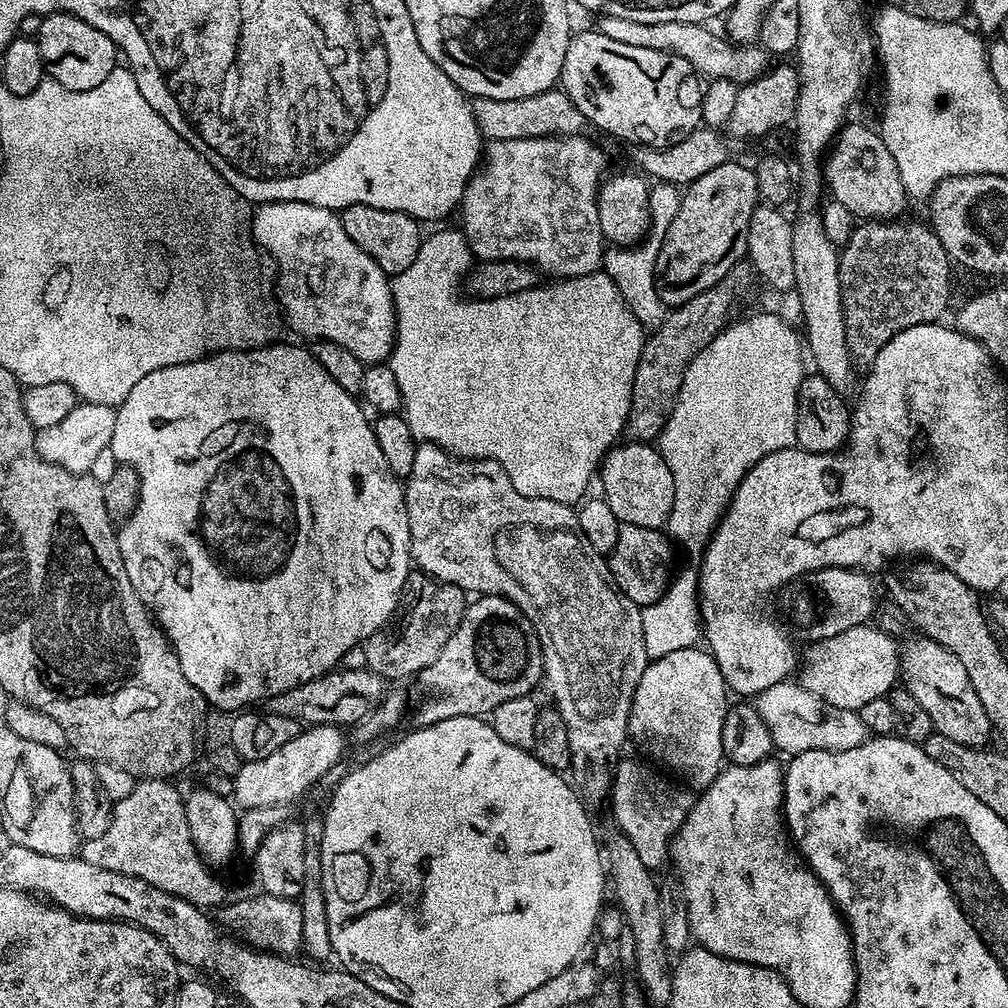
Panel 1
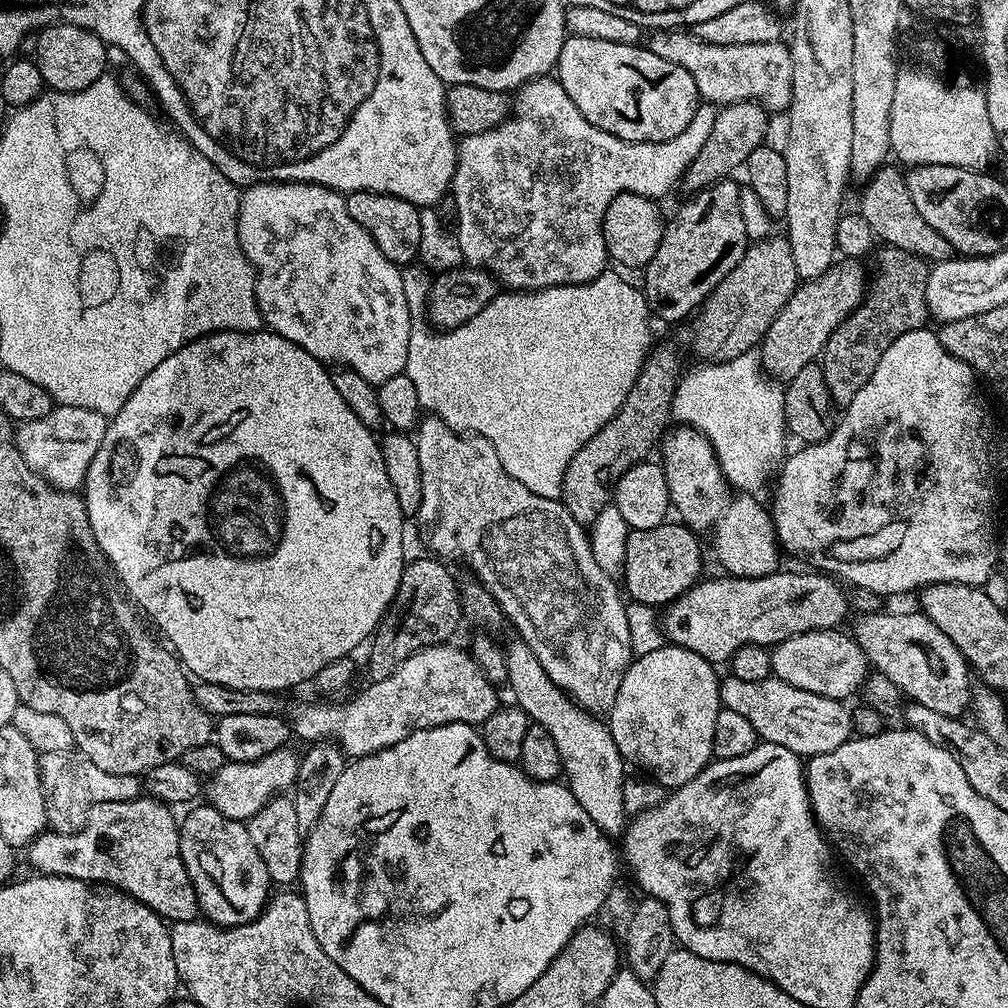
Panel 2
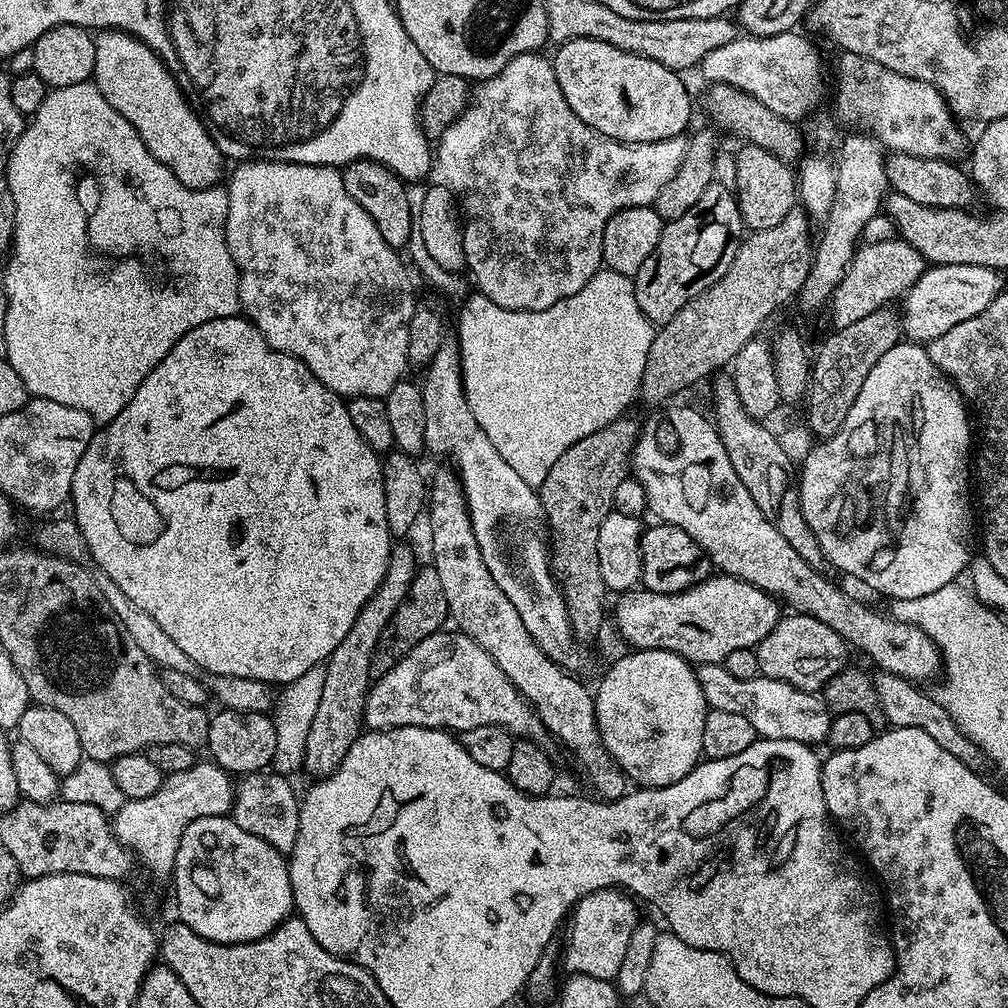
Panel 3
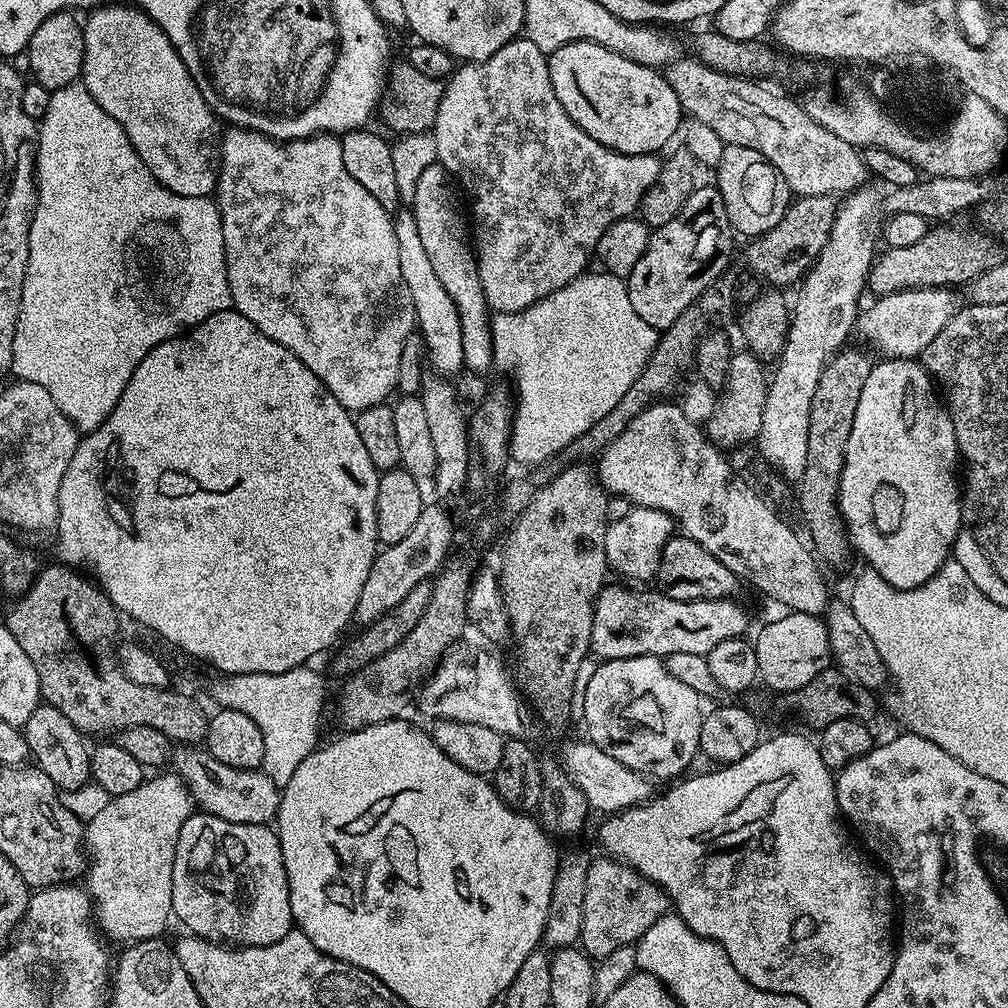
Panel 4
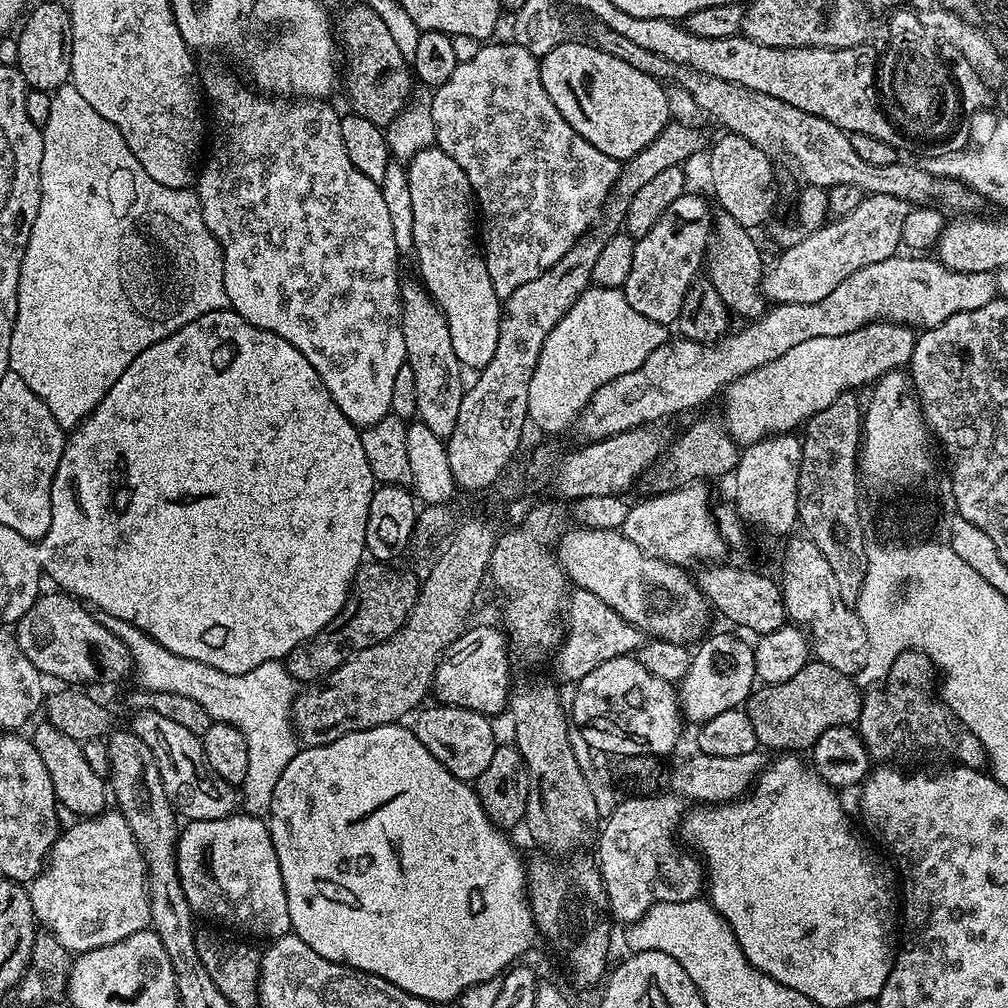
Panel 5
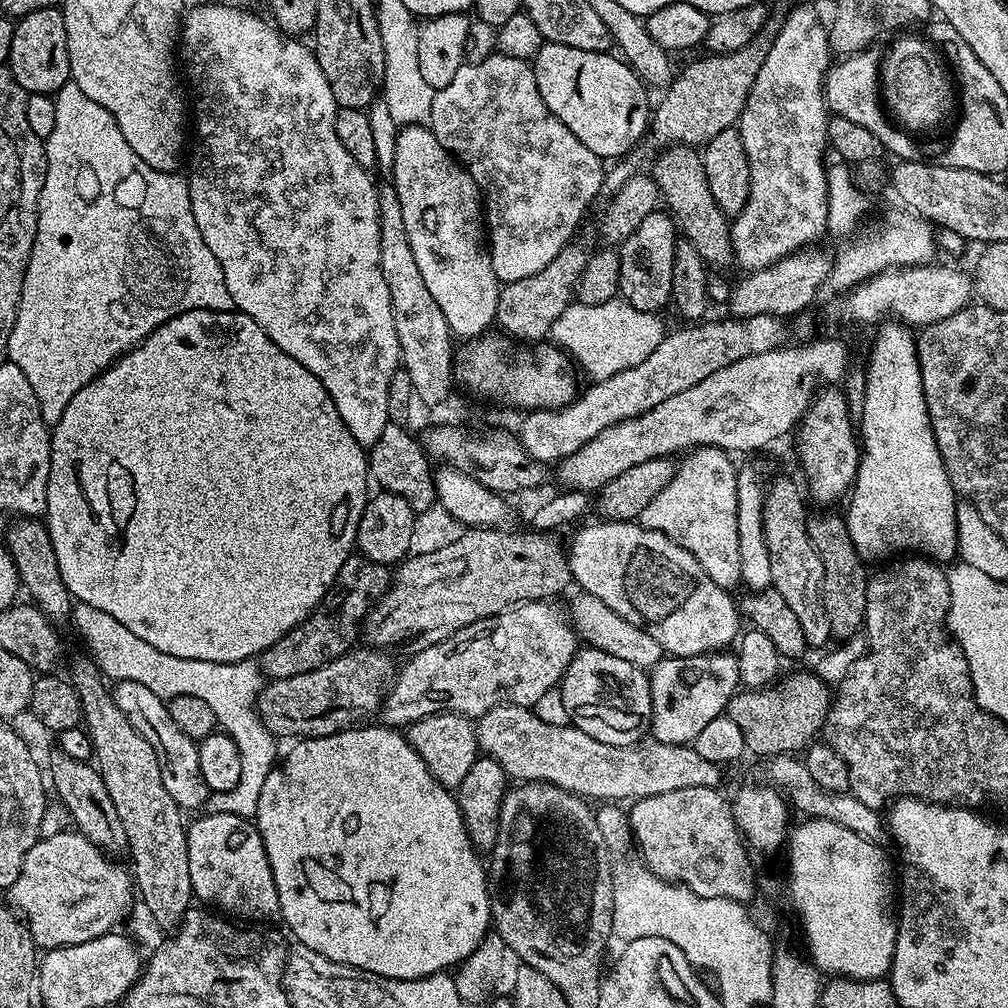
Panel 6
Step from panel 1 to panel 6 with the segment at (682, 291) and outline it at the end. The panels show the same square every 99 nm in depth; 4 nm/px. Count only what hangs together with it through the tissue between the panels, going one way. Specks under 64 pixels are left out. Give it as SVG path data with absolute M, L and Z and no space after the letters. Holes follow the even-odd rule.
M657 210L651 212L650 215L638 225L638 230L634 230L634 234L630 234L630 238L626 238L623 244L619 245L620 265L622 266L620 296L630 306L634 306L634 310L659 313L661 311L660 308L669 307L672 299L674 252L676 250L677 239L678 225L675 219L673 219L667 211Z

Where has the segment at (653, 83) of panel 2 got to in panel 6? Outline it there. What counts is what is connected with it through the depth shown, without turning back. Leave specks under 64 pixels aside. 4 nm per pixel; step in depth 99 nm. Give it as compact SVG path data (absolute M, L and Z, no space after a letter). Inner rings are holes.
M545 42L538 50L535 60L531 61L534 82L538 82L538 94L542 94L542 102L559 118L582 142L582 146L594 150L601 158L623 158L637 147L640 139L645 139L650 128L650 104L648 108L648 92L643 80L637 76L619 55L607 52L591 52L590 50L574 50L574 46L549 44Z

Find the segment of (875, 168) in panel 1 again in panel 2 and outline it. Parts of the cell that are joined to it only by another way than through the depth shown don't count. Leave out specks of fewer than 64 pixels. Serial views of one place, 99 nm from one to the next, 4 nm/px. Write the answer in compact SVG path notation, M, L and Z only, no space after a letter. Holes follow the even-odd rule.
M885 166L873 176L867 177L865 184L868 185L860 196L858 215L870 222L873 237L877 241L884 240L880 242L887 247L906 250L929 262L949 259L953 255L950 242L946 242L946 238L942 238L942 234L938 234L938 230L934 230L934 226L930 226L930 222L926 222L922 214L918 214L918 209L910 198L910 190L906 190L905 173L899 167L896 168Z

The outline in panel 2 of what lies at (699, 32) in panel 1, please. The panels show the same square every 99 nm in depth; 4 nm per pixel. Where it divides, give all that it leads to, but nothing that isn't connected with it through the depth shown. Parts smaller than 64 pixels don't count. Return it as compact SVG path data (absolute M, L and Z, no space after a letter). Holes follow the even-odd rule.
M656 30L647 37L646 47L658 58L666 58L666 62L674 62L674 66L682 66L687 70L690 78L694 78L694 86L698 86L701 101L717 106L737 104L754 100L757 104L767 108L769 113L783 113L792 100L792 49L787 43L775 40L774 42L754 42L746 46L718 46L697 40L688 30Z

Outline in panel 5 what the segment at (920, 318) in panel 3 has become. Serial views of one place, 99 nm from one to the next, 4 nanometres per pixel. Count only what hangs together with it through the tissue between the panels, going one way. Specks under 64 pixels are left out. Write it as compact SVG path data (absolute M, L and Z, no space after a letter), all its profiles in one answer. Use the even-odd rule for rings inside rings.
M891 320L867 324L845 336L810 338L810 342L786 350L782 358L742 374L723 389L722 423L741 446L799 429L809 416L826 410L843 392L860 390L863 384L871 386L886 373L903 369L911 361L916 338L909 325L893 324Z

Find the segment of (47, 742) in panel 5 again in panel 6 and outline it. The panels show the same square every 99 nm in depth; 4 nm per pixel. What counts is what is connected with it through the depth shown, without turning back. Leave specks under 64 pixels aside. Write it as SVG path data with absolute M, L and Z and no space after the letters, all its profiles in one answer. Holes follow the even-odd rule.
M61 755L59 759L52 764L50 788L54 796L56 791L56 796L64 803L65 810L72 815L72 820L76 823L73 824L75 831L81 832L105 854L127 853L126 829L122 827L122 818L118 818L118 810L114 810L114 798L110 798L110 790L106 790L106 782L99 771L89 761L76 761L65 755Z

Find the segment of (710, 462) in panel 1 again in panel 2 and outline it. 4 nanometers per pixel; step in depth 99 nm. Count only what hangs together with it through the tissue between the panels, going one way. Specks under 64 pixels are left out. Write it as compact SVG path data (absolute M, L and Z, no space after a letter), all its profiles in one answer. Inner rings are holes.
M755 351L729 361L706 362L696 367L690 373L687 371L676 386L672 417L707 438L722 474L737 493L759 493L765 476L770 470L779 469L786 459L784 388L766 375Z

